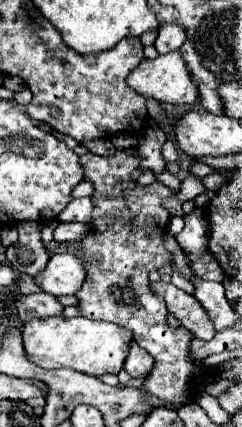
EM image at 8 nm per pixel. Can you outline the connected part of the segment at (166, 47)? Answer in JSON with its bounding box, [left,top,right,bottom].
[155,25,185,55]

